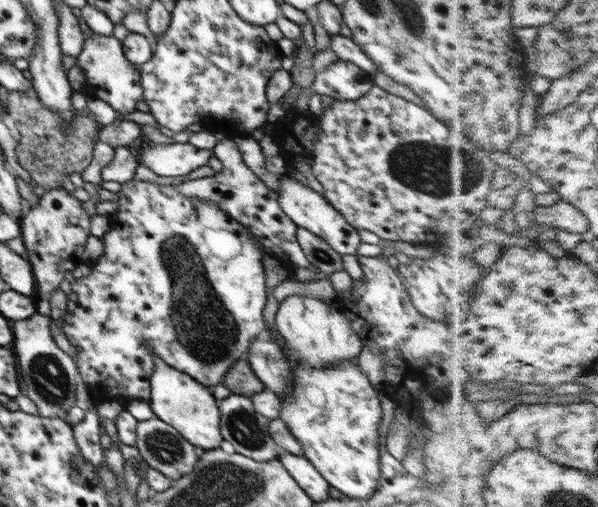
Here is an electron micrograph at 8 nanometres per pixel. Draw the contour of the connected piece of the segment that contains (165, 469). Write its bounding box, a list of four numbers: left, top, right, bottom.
[135,418,199,481]

